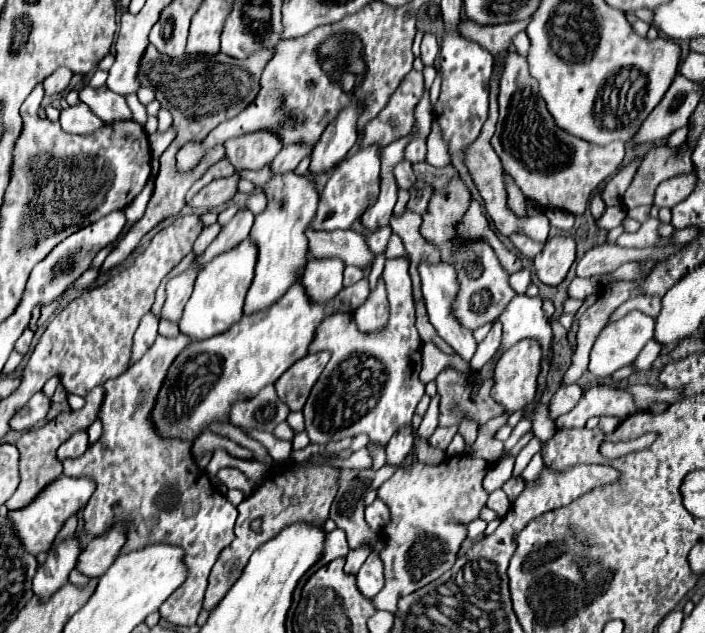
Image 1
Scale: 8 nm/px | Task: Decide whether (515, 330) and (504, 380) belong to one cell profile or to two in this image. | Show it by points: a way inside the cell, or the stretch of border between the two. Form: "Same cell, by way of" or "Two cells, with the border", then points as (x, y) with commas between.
Two cells, with the border (496, 365), (500, 362), (501, 356), (507, 350), (510, 350), (510, 347), (513, 347), (517, 342), (520, 342), (525, 338), (537, 339), (541, 344)

